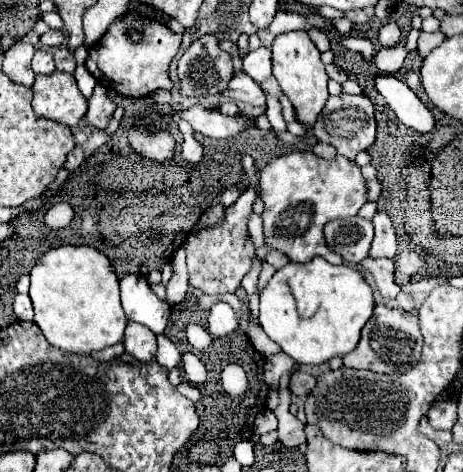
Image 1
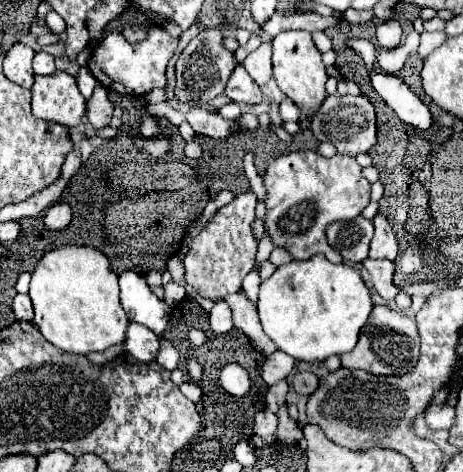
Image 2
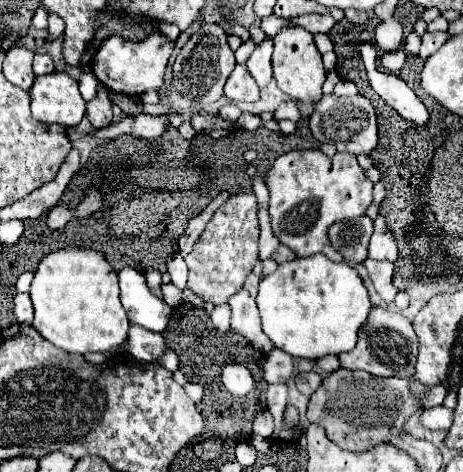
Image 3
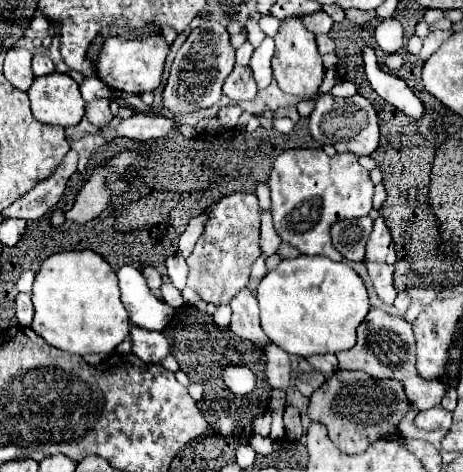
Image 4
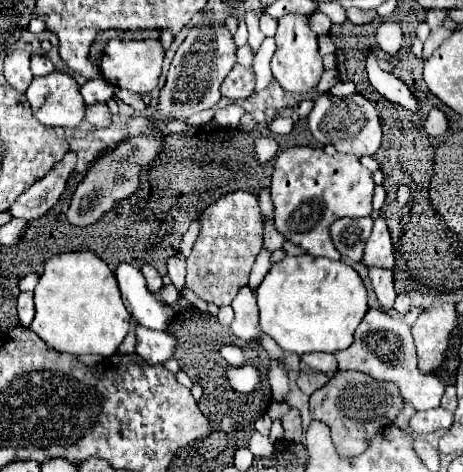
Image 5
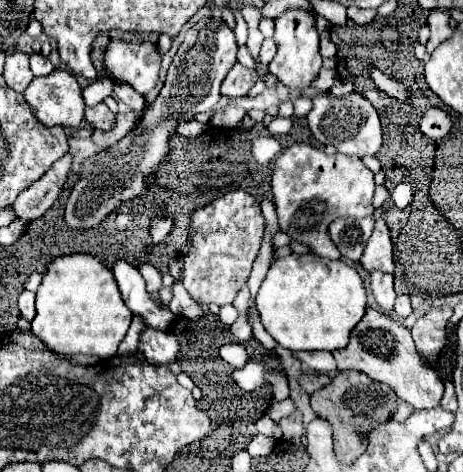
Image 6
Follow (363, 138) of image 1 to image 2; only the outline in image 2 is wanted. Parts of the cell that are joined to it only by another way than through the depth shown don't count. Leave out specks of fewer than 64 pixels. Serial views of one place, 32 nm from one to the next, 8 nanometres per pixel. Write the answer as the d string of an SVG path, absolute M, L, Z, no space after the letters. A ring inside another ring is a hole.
M326 96L312 116L310 128L320 142L332 142L340 154L348 156L368 152L376 144L376 114L366 96Z

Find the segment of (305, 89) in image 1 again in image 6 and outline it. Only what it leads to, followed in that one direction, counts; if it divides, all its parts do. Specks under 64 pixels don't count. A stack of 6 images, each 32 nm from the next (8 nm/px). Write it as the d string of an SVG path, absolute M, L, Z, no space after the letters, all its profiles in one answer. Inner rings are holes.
M286 10L282 16L274 20L276 32L274 40L278 46L278 52L274 60L270 62L270 72L278 76L278 80L290 88L306 88L310 82L318 76L322 68L322 56L318 52L320 34L316 30L316 14L312 10Z

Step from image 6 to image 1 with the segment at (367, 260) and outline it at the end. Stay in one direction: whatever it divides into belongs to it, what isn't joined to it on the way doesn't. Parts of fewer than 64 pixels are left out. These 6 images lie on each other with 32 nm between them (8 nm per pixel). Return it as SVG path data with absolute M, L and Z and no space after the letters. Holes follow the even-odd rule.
M376 212L376 216L372 218L372 224L376 228L376 234L372 240L370 256L372 258L394 258L398 244L396 244L396 232L394 232L390 218L384 212Z

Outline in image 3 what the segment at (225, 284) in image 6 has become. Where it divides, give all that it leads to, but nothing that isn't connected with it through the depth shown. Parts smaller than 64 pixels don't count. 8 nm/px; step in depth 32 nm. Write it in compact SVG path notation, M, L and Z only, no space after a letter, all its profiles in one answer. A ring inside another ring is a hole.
M234 194L214 212L194 250L186 256L188 284L194 284L194 292L202 300L226 304L244 286L258 260L258 234L258 202L254 194Z

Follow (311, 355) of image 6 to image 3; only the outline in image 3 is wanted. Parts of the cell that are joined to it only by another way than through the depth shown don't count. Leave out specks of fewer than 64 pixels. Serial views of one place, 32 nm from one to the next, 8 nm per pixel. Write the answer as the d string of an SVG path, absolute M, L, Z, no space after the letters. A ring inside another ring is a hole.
M322 356L322 358L316 358L314 360L316 362L316 366L320 368L320 370L324 370L326 374L332 374L334 370L338 370L340 368L340 364L338 364L338 358L336 356Z

